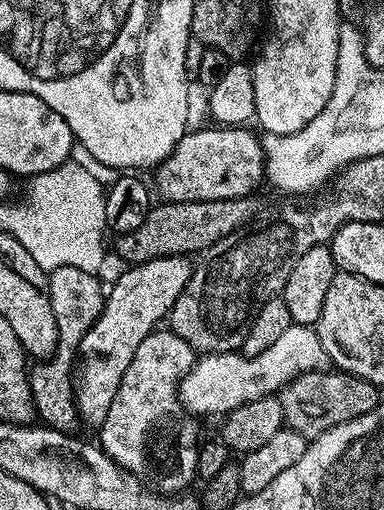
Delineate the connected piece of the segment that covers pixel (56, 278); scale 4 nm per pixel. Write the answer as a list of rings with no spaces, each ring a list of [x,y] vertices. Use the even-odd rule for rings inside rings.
[[[57,267],[56,269],[50,270],[47,282],[49,283],[49,299],[53,303],[53,315],[57,319],[57,335],[59,336],[59,345],[55,349],[55,356],[50,359],[43,359],[38,362],[39,365],[30,370],[29,376],[31,379],[31,394],[33,395],[33,403],[35,404],[35,412],[37,414],[38,420],[42,424],[46,425],[48,429],[62,429],[64,431],[74,430],[74,425],[76,421],[77,425],[77,410],[75,408],[75,398],[73,396],[73,362],[77,356],[77,350],[81,339],[85,335],[85,331],[89,331],[89,327],[93,327],[93,323],[98,319],[100,311],[103,310],[103,302],[105,300],[105,289],[104,286],[99,286],[100,278],[96,274],[90,273],[89,271],[81,271],[81,267]]]

